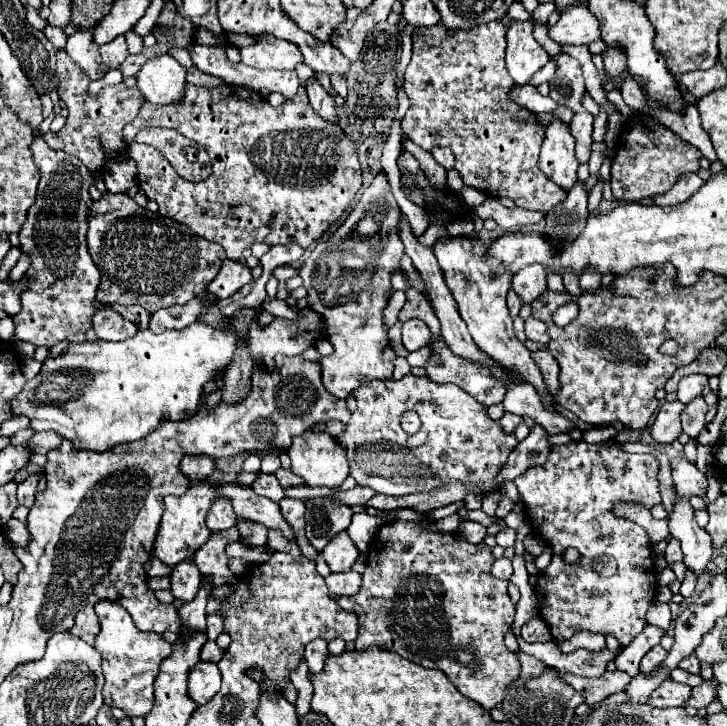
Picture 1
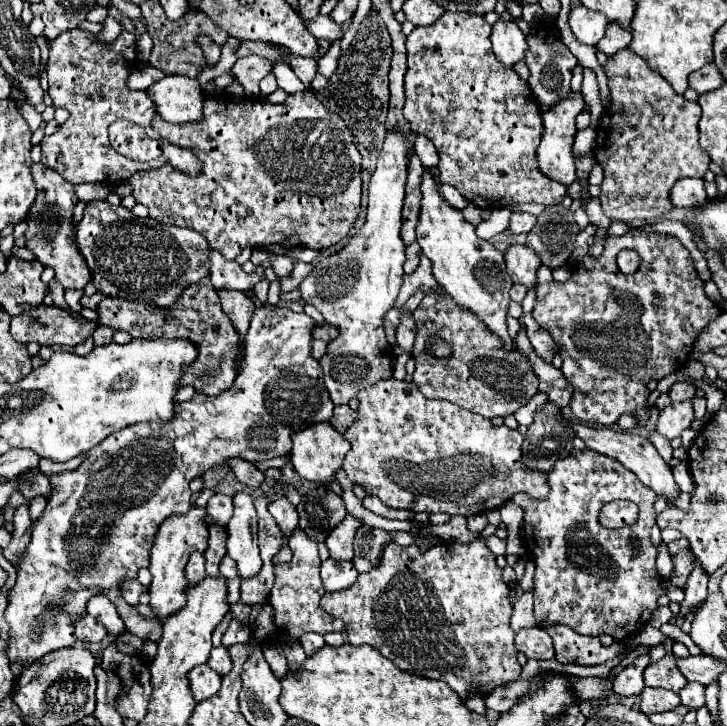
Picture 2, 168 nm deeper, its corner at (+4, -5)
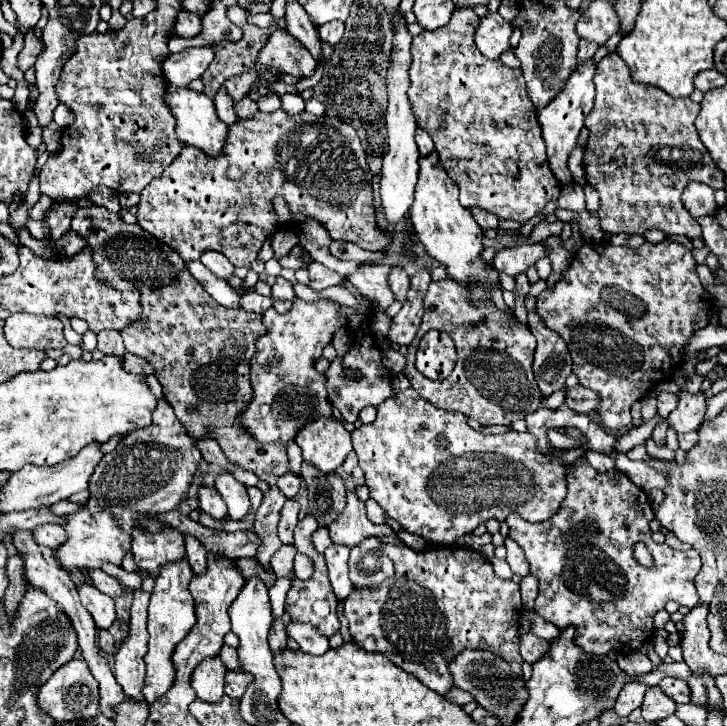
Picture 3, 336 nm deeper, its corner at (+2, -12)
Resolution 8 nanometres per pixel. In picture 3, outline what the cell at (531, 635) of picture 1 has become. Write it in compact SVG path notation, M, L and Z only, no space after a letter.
M528 632L520 638L520 654L522 654L524 662L528 662L528 664L538 662L548 652L548 648L550 648L550 644L532 632Z

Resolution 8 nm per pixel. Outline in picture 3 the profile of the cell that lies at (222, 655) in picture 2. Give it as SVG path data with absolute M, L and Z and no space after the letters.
M228 672L226 674L226 694L240 700L246 692L246 686L254 682L254 676L248 676L246 672Z

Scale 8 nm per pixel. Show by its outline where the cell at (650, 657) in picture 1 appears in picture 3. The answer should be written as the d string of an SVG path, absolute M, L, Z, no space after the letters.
M666 678L662 680L662 684L658 684L662 688L662 692L666 692L666 696L670 696L676 704L686 704L690 702L690 688L686 682L678 680L678 678Z

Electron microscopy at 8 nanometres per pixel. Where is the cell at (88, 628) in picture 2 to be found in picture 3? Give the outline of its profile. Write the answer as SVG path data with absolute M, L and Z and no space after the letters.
M100 630L100 636L98 636L98 646L102 652L106 654L114 654L116 652L116 646L114 646L114 640L110 636L108 630Z

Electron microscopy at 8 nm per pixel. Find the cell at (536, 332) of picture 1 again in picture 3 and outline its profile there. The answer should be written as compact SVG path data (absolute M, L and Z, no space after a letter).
M542 320L532 322L530 330L538 340L534 354L534 376L542 398L548 398L556 390L564 390L566 378L572 374L572 358L566 342L554 330L550 330Z

